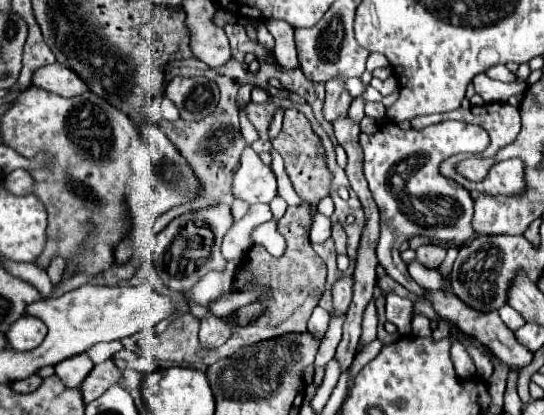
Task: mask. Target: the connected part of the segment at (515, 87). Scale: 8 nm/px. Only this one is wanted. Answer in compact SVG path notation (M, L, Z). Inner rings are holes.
M486 73L474 77L476 93L484 99L484 103L507 102L512 95L524 93L527 89L526 82L500 83L490 79Z

